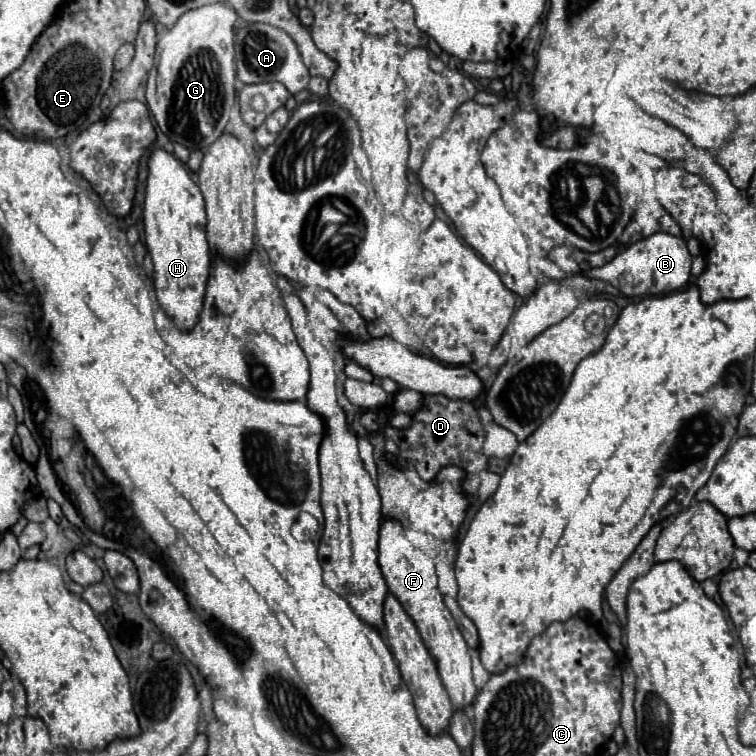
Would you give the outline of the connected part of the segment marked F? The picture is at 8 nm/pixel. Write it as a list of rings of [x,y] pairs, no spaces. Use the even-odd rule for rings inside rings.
[[[384,520],[380,528],[380,556],[378,556],[382,574],[386,578],[386,584],[390,592],[400,600],[408,616],[418,626],[418,632],[428,648],[428,652],[434,656],[438,674],[442,678],[444,688],[448,690],[448,696],[452,700],[454,710],[464,710],[472,704],[476,696],[476,686],[472,680],[472,660],[470,650],[466,646],[466,640],[462,638],[452,614],[442,602],[442,594],[436,588],[436,570],[434,560],[426,556],[422,550],[414,548],[402,534],[402,526],[396,520]]]

